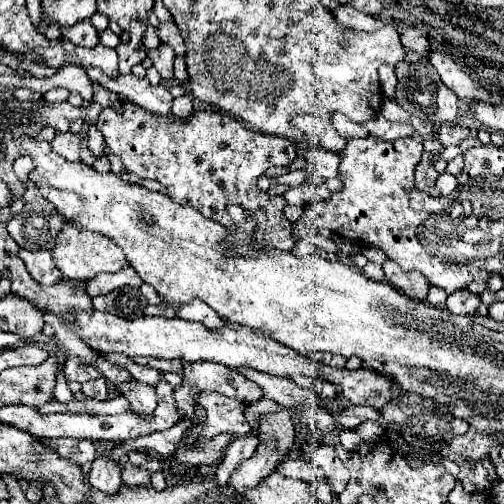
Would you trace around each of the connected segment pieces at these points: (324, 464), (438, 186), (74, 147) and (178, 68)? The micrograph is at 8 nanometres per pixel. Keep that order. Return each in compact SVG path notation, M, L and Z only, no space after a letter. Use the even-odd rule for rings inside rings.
M320 445L318 451L314 451L314 463L326 473L326 477L332 483L332 493L340 493L344 485L348 483L348 469L344 463L338 459L336 449L332 445Z
M447 172L440 174L435 182L435 189L443 196L451 194L456 187L458 187L456 177Z
M56 133L52 141L52 149L68 161L80 161L82 133Z
M176 55L174 59L173 74L175 78L180 80L180 83L184 83L188 79L188 73L187 73L184 57Z

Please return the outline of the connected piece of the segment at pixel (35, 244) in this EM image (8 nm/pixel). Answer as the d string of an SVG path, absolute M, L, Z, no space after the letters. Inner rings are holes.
M30 179L26 183L26 207L8 221L8 233L26 251L52 249L56 235L64 227L64 219L56 211L56 207L40 195L40 191Z

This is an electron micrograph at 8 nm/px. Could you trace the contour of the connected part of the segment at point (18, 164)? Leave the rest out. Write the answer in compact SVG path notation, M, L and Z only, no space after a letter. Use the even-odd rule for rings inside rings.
M18 157L16 161L14 161L14 173L16 173L16 177L20 179L20 181L24 181L24 179L28 179L28 173L34 169L34 165L32 165L32 159L30 157Z

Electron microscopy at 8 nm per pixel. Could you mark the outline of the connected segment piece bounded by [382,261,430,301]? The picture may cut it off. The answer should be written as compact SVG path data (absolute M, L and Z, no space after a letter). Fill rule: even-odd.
M386 261L382 265L382 269L384 269L384 275L392 287L396 287L400 293L408 295L410 299L424 301L424 297L430 289L430 283L422 277L422 273L418 273L418 271L404 273L394 261Z

